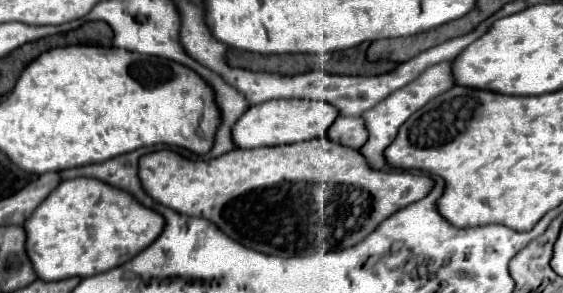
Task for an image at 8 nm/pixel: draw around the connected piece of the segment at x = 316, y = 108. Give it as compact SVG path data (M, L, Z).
M279 99L249 107L231 129L231 139L237 149L255 149L269 145L285 145L297 141L309 141L327 135L327 129L337 119L337 109L323 101L305 99Z

